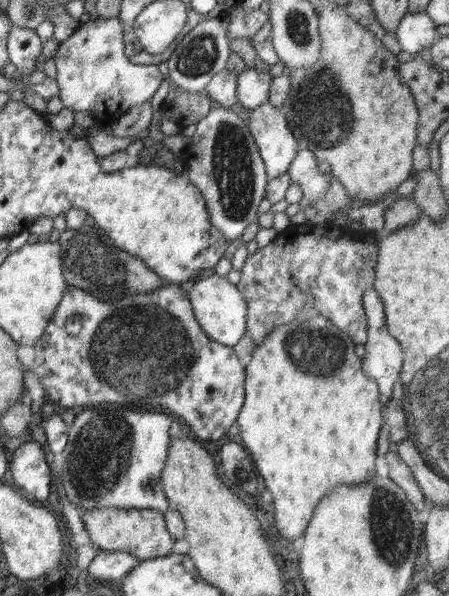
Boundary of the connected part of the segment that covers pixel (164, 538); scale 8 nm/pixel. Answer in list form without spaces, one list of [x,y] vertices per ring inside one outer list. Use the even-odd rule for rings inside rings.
[[[97,507],[85,509],[82,519],[92,543],[98,549],[128,552],[140,560],[170,555],[176,542],[167,530],[162,512],[151,509]]]

